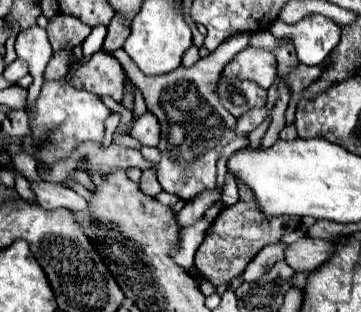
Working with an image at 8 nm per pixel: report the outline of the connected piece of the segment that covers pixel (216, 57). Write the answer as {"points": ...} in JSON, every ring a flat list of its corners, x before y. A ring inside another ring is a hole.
{"points":[[236,34,228,38,228,42,222,42,208,58,198,60,192,68,180,66,162,76,144,76,124,50,114,54,134,86,142,92,146,108,160,122,158,150,162,152,162,160,158,164,158,182,166,192,176,194,178,198,192,200,216,186,216,162,222,148,236,136,232,130,236,118,222,106,216,94,216,82,228,60,232,60,240,48,244,50,250,46,250,36,252,34]]}

